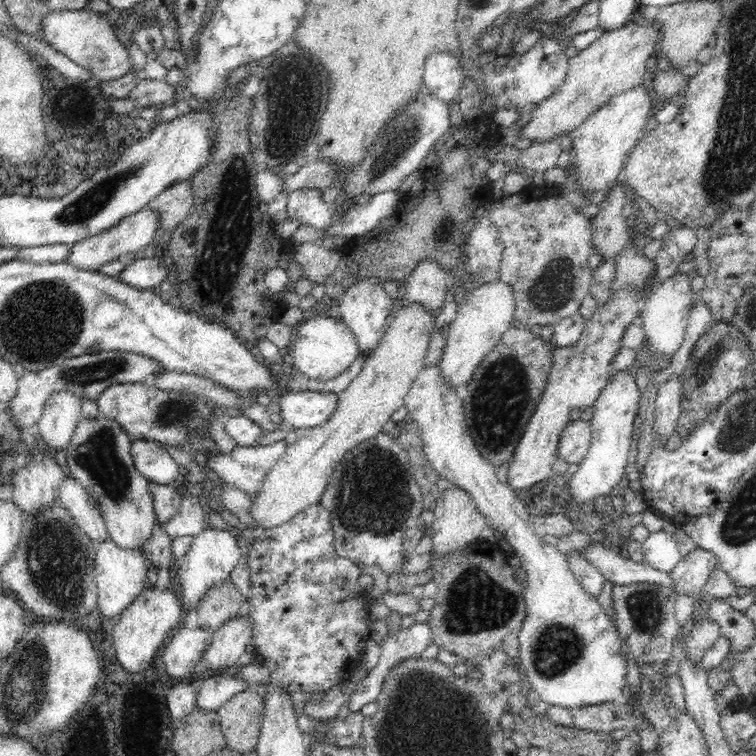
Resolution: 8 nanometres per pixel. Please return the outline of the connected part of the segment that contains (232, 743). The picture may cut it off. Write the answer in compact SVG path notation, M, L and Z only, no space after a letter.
M247 690L232 696L217 710L228 749L240 755L256 750L264 718L264 700Z

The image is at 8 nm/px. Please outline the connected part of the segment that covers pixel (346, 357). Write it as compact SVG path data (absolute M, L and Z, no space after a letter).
M336 312L328 315L317 313L297 325L290 352L293 358L292 367L301 372L306 379L313 381L339 377L361 353L354 333L341 321Z

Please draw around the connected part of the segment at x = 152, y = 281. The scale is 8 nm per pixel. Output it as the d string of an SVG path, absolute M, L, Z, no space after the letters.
M138 255L135 262L126 265L124 270L118 275L118 279L124 284L129 284L140 290L151 289L156 291L159 284L166 280L166 276L170 276L170 274L162 266L160 260L142 258Z

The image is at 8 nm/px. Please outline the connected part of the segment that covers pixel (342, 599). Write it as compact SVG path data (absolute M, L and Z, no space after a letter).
M320 505L308 506L290 519L288 522L278 524L272 530L264 531L258 534L257 539L252 543L252 548L248 552L248 570L250 571L250 594L248 602L250 603L249 616L252 617L254 644L258 646L259 662L265 666L271 674L271 678L288 692L302 691L308 694L328 693L334 686L342 684L351 678L356 664L361 663L365 642L370 639L370 625L373 621L369 608L369 599L367 590L360 586L358 579L362 575L360 566L343 557L338 557L334 551L334 531L331 525L330 513Z

